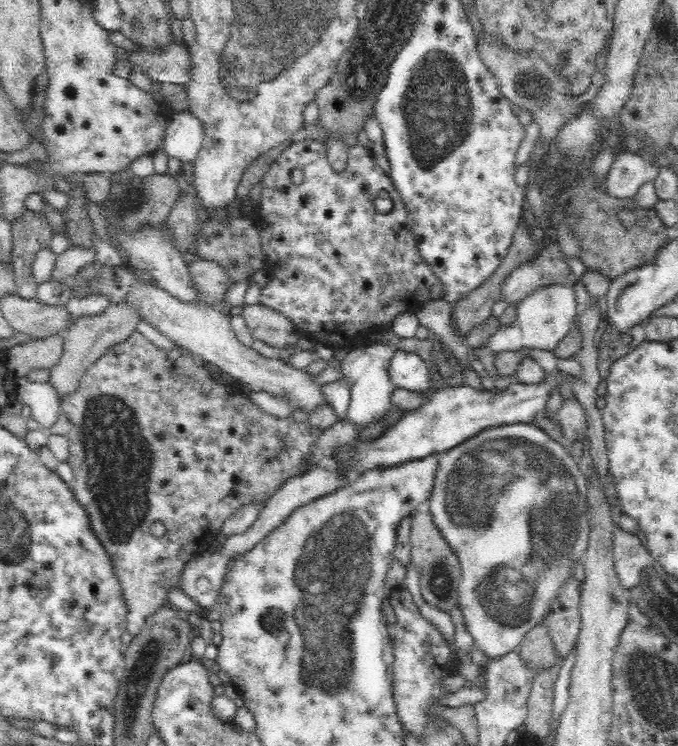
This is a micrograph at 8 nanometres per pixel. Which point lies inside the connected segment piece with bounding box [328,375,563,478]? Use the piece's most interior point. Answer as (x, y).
(454, 414)

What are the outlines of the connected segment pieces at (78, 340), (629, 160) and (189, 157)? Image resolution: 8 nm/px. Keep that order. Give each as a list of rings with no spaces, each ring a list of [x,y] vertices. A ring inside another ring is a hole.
[[[108,305],[98,316],[78,317],[78,322],[64,333],[64,350],[60,362],[51,368],[50,381],[56,385],[58,394],[73,391],[79,378],[88,368],[91,368],[99,358],[102,358],[110,348],[126,342],[130,335],[136,331],[140,320],[127,308],[127,306]]]
[[[621,150],[608,174],[609,194],[620,198],[636,196],[646,184],[656,184],[662,172],[656,163]]]
[[[170,107],[170,116],[168,122],[165,122],[163,134],[163,145],[169,156],[178,158],[182,163],[194,162],[207,138],[206,123],[194,115],[194,111],[190,108],[178,111]]]

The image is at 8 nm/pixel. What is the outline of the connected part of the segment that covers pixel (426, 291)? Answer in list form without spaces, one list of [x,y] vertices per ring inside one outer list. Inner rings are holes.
[[[310,137],[296,139],[295,142],[292,142],[288,148],[279,154],[278,158],[274,160],[272,167],[268,170],[268,173],[263,176],[265,185],[264,194],[262,194],[261,204],[257,209],[254,220],[256,226],[259,228],[261,249],[266,260],[264,272],[266,278],[268,278],[268,284],[262,290],[259,303],[271,310],[284,313],[295,323],[300,334],[312,336],[314,343],[329,345],[334,350],[338,347],[349,347],[353,344],[362,343],[370,336],[376,336],[386,330],[392,329],[394,320],[400,314],[404,314],[404,312],[414,313],[422,304],[426,304],[428,300],[444,299],[447,296],[449,292],[447,285],[438,276],[438,273],[436,273],[434,265],[424,257],[422,249],[418,247],[418,238],[416,233],[414,233],[417,218],[409,210],[407,202],[404,201],[404,195],[402,195],[402,192],[394,183],[394,178],[378,165],[373,148],[368,148],[368,146],[360,143],[356,144],[356,146],[350,146],[346,150],[346,166],[342,170],[336,170],[334,164],[330,164],[330,160],[328,160],[328,146],[324,140]],[[294,172],[300,172],[300,176],[302,176],[300,184],[294,182]],[[382,190],[385,190],[389,194],[394,203],[392,210],[386,212],[386,214],[380,212],[378,206],[376,206],[376,200],[378,200],[378,196],[380,196]]]

